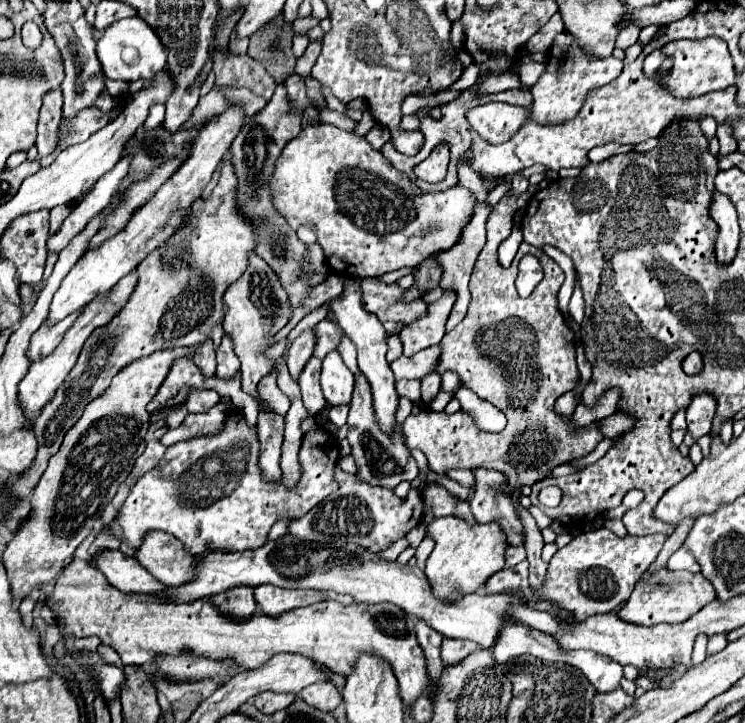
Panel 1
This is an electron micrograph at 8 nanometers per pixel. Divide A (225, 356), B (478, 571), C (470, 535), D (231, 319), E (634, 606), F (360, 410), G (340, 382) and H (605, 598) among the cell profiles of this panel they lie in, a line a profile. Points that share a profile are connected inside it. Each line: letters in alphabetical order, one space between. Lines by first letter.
A
B C
D
E
F
G
H

